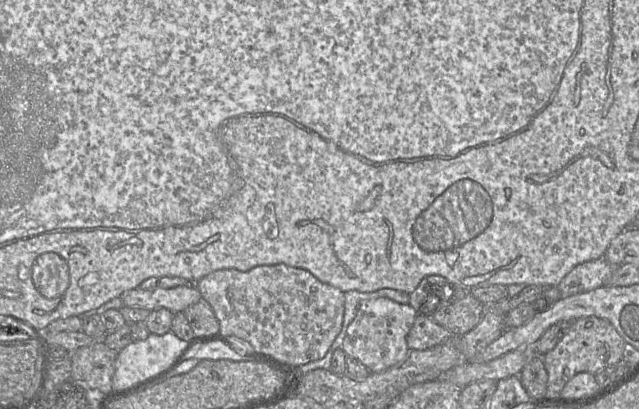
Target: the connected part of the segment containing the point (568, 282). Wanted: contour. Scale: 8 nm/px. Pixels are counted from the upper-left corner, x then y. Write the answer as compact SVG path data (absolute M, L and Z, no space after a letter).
M603 257L587 261L575 266L557 287L562 298L588 292L608 285L613 270Z

